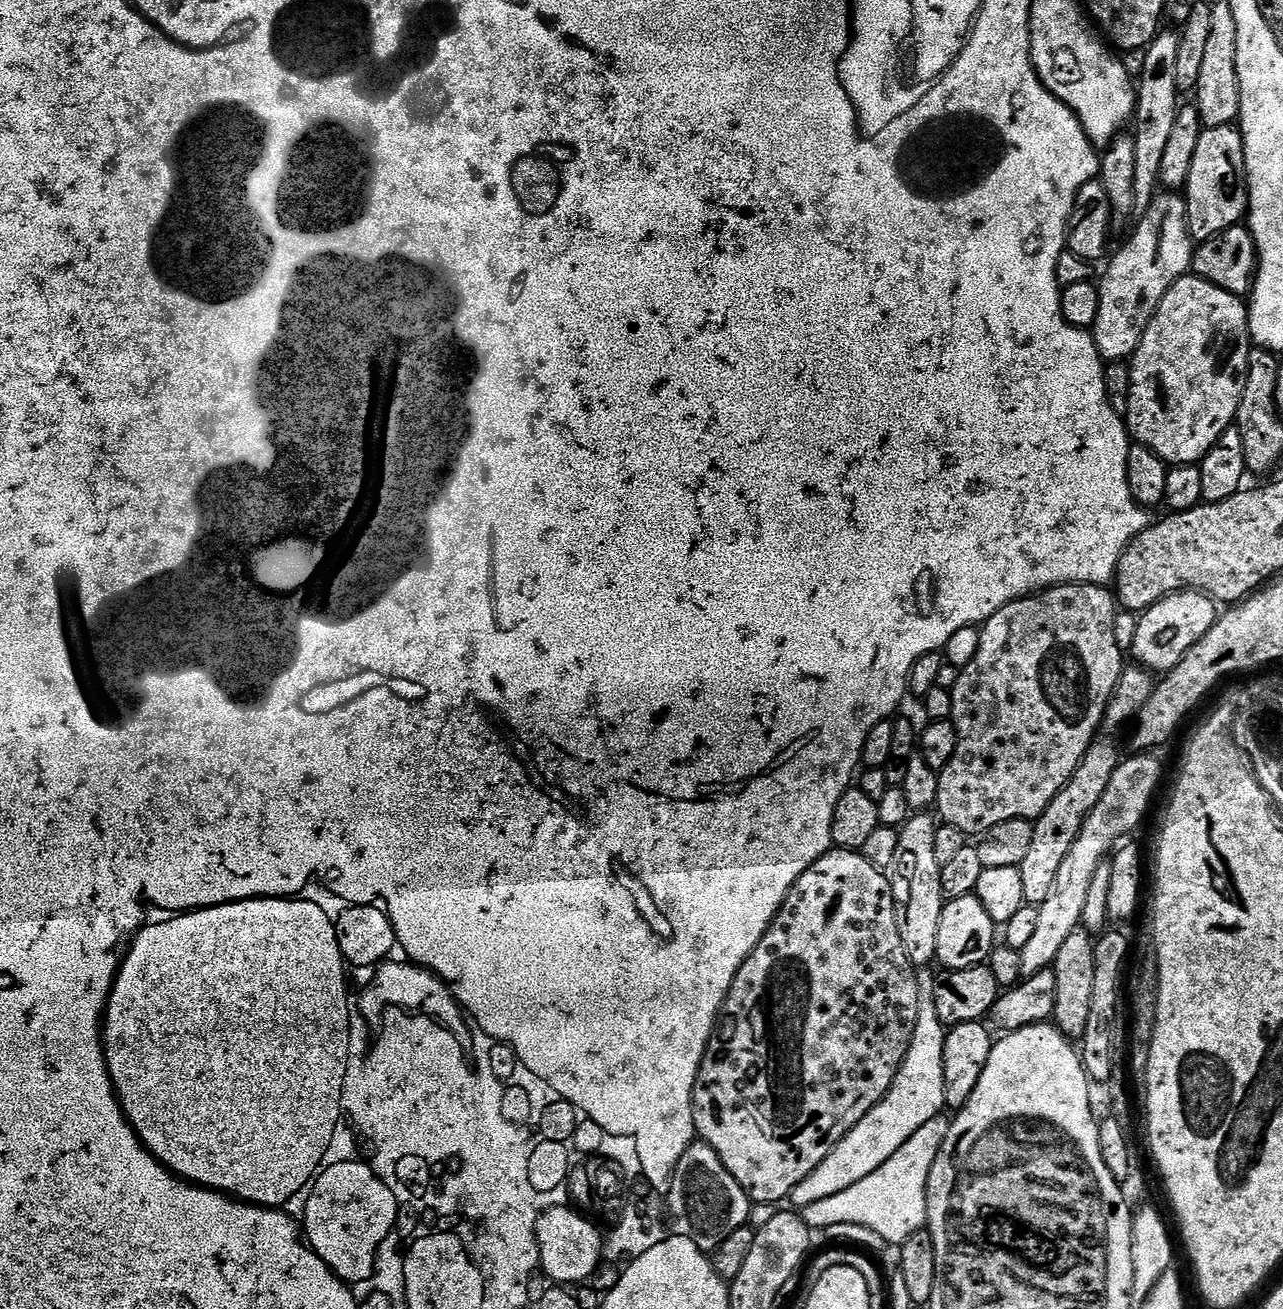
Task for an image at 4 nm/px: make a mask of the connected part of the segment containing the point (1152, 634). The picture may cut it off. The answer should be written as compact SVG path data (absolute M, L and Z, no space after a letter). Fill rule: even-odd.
M1185 590L1162 598L1137 619L1131 659L1136 659L1133 661L1139 667L1147 668L1153 674L1167 674L1178 666L1191 647L1207 634L1207 631L1214 626L1217 617L1217 601L1202 592Z

